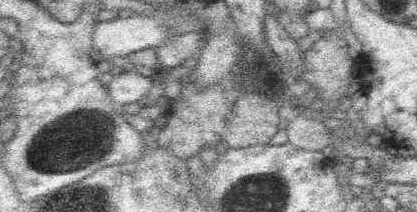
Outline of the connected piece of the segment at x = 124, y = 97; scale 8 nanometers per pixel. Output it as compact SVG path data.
M125 71L125 73L113 75L107 86L110 98L119 111L122 111L130 103L139 103L151 91L155 91L156 88L151 79L153 77L145 77L136 71Z

